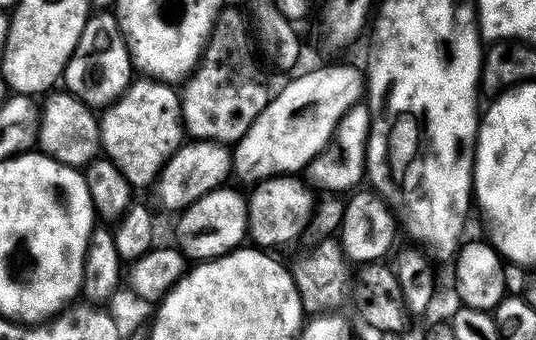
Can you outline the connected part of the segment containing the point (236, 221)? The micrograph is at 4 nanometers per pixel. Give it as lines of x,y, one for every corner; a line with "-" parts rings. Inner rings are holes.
229,189
215,190
182,211
180,218
183,219
177,222
177,238
179,236
177,246
188,259
199,258
195,260
200,263
210,262
235,253
248,241
251,228
248,199

